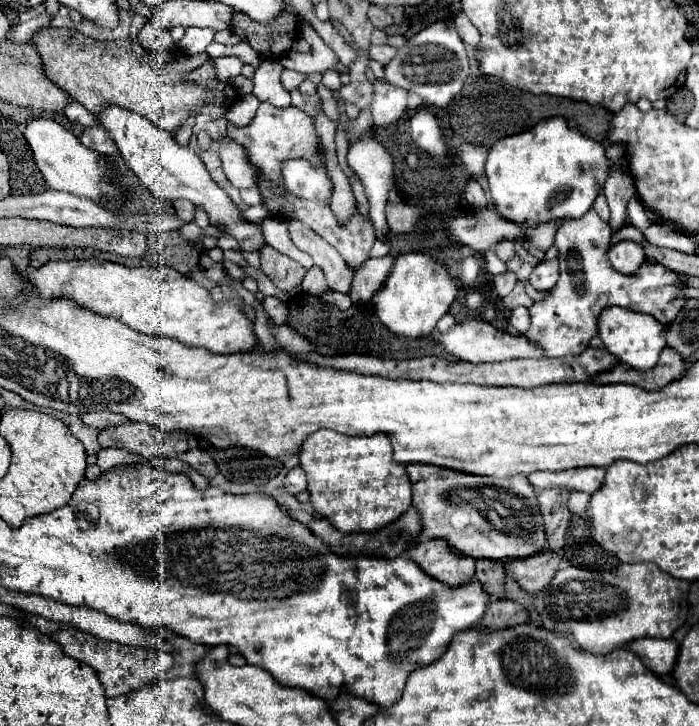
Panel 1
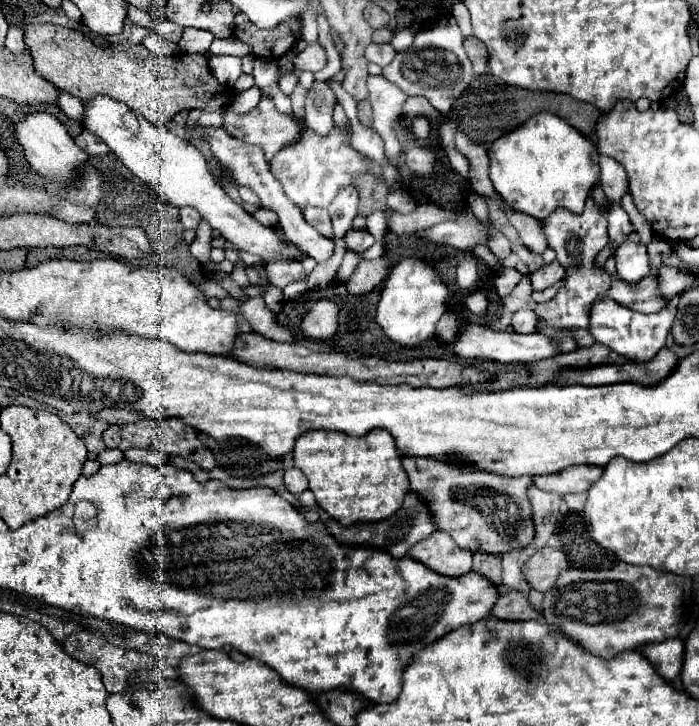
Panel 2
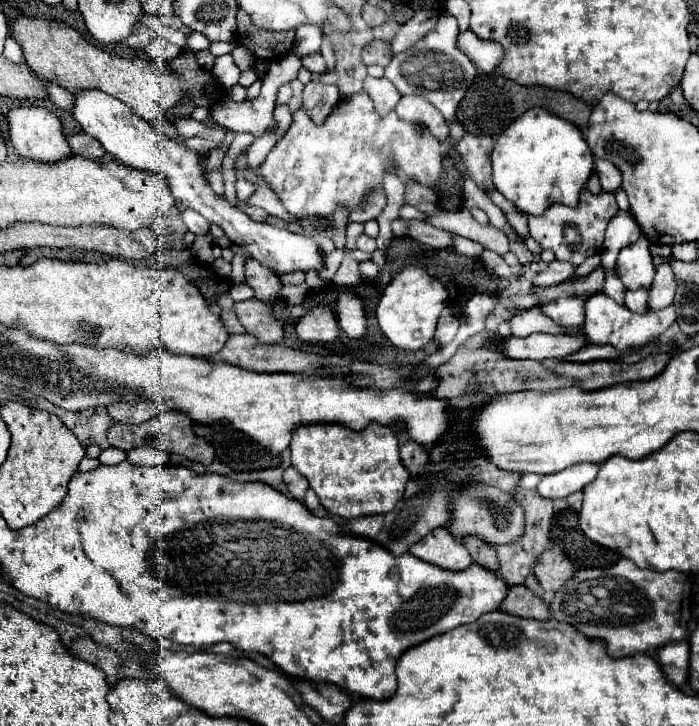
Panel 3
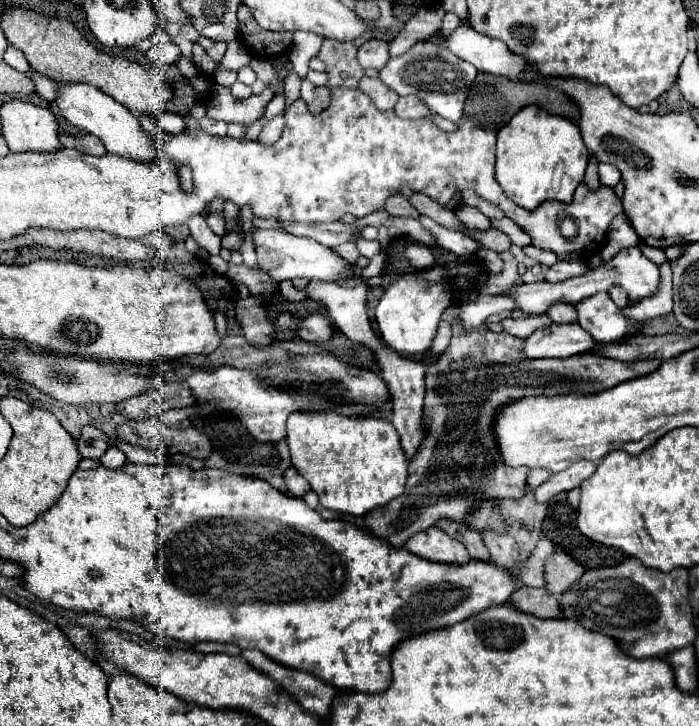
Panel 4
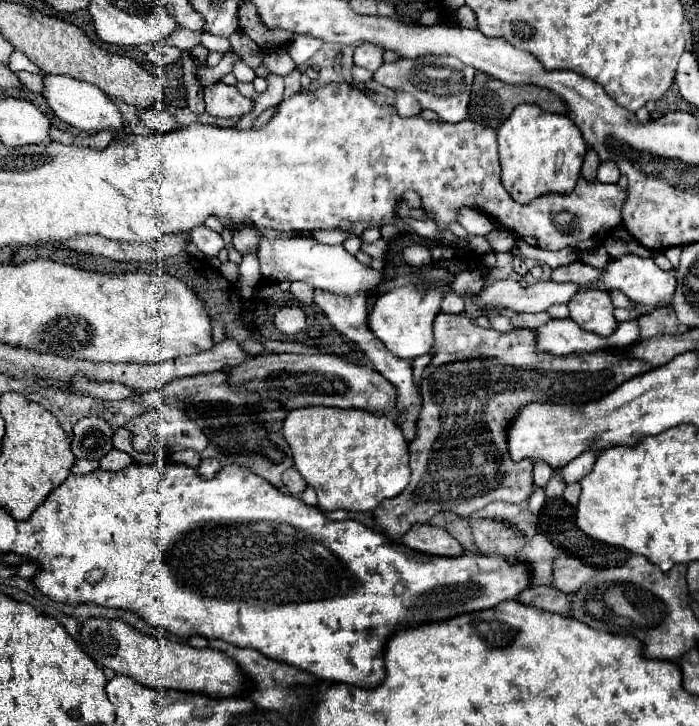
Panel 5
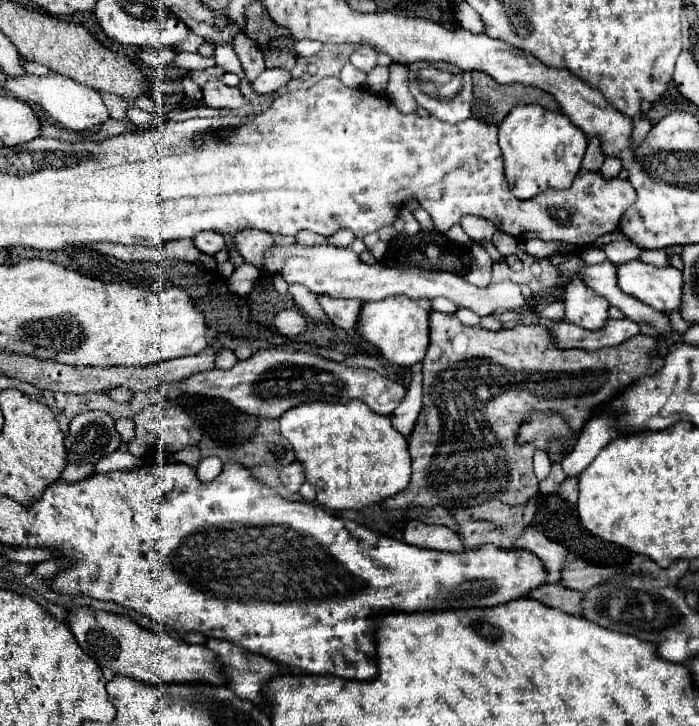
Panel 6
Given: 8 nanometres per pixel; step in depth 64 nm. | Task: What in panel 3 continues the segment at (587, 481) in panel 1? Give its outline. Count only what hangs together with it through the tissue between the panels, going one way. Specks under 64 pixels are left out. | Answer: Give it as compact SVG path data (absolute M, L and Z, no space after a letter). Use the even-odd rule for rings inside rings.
M576 464L568 470L562 470L560 474L542 476L538 482L538 492L544 498L566 498L572 492L580 492L584 486L588 486L596 478L598 470L598 464Z

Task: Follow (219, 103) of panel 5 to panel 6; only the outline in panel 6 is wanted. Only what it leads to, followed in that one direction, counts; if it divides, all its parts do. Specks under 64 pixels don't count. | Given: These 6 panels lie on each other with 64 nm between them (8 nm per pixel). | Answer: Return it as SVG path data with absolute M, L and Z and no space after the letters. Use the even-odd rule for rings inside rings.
M212 80L202 86L204 94L204 104L210 108L242 108L246 104L244 96L240 94L238 88L226 86L222 80Z

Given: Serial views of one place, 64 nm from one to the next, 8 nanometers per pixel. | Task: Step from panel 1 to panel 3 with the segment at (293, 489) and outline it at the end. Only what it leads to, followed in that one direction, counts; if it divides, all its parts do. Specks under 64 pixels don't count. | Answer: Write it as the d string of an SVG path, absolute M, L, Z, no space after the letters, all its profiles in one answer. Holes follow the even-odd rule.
M292 466L284 470L284 484L288 486L292 498L296 498L296 500L302 500L308 490L308 480L304 476L300 476L298 470Z

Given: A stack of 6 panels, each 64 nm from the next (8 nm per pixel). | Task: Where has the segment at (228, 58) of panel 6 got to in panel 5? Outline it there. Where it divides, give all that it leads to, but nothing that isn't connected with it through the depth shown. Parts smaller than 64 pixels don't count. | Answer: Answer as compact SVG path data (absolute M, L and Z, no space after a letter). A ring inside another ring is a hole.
M202 34L200 44L202 44L204 48L208 48L208 50L214 50L214 52L222 52L222 54L230 52L230 42L228 42L228 40L224 40L224 38L218 38L218 36ZM238 60L238 62L234 64L232 74L238 78L238 82L252 82L252 80L256 78L254 70L252 70L252 68L250 68L246 62L242 62L242 60Z

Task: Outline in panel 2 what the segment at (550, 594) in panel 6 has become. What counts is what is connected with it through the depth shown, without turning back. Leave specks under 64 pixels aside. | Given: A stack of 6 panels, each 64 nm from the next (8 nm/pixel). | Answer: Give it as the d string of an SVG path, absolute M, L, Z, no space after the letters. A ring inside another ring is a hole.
M510 590L496 600L490 616L500 618L500 620L524 622L524 620L538 620L540 612L536 612L520 592Z

